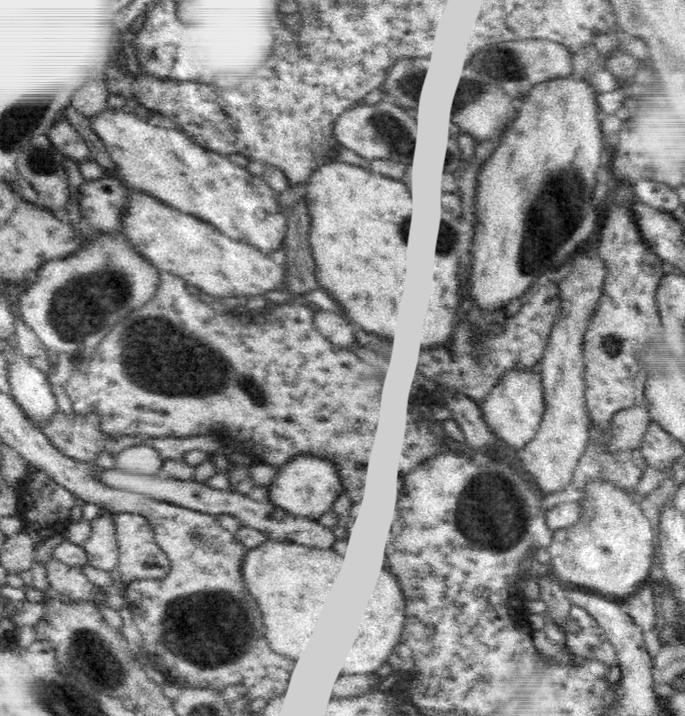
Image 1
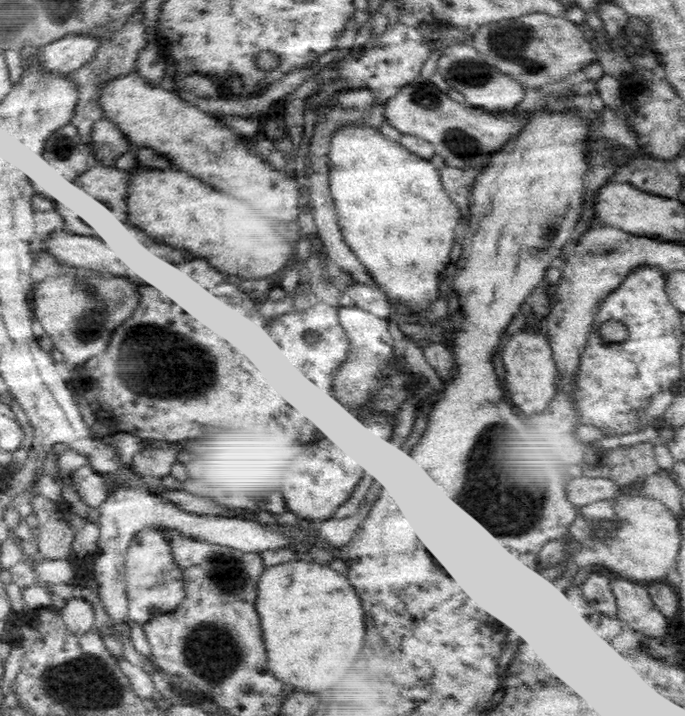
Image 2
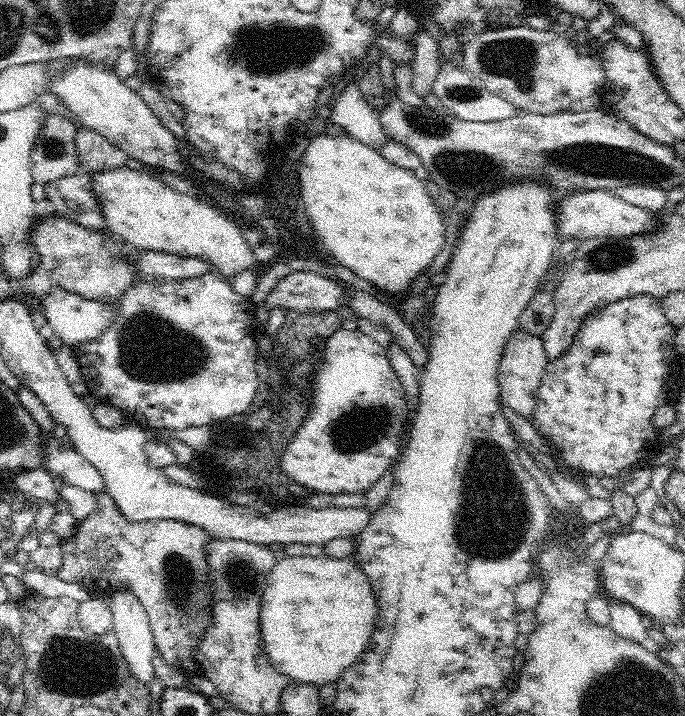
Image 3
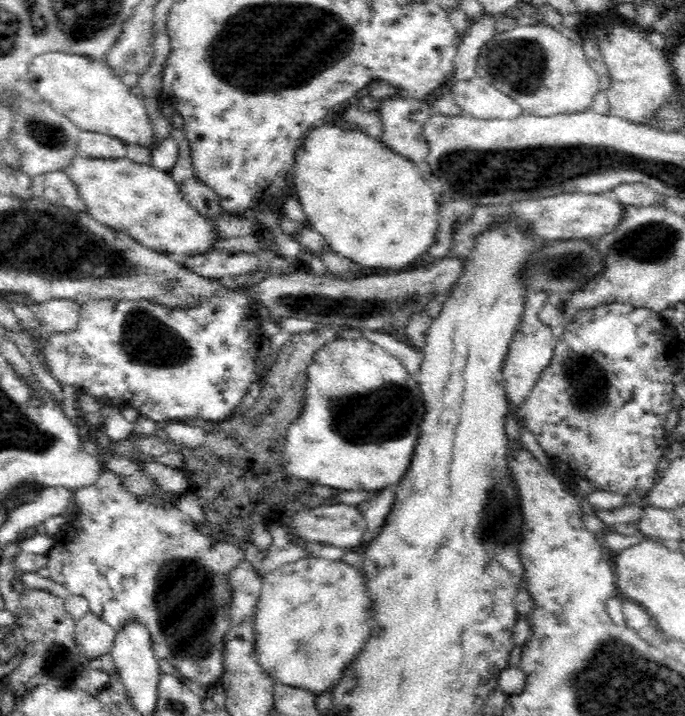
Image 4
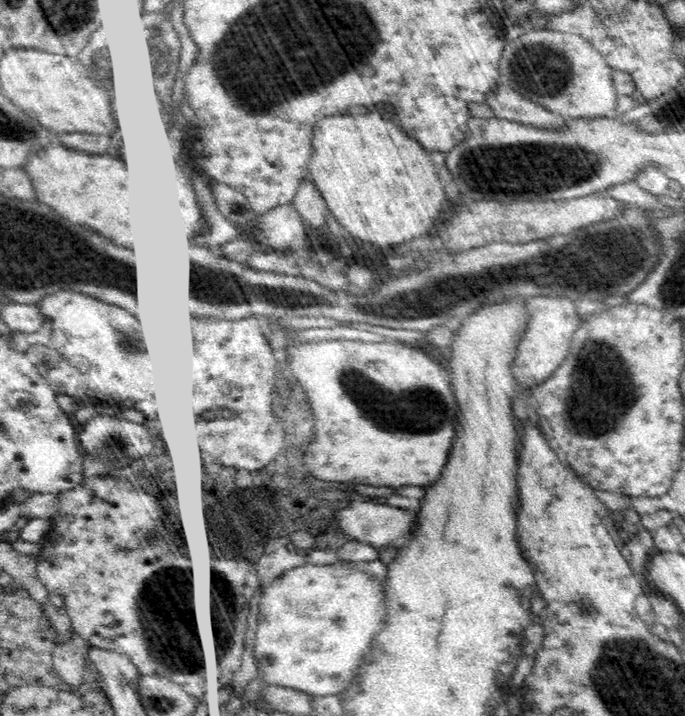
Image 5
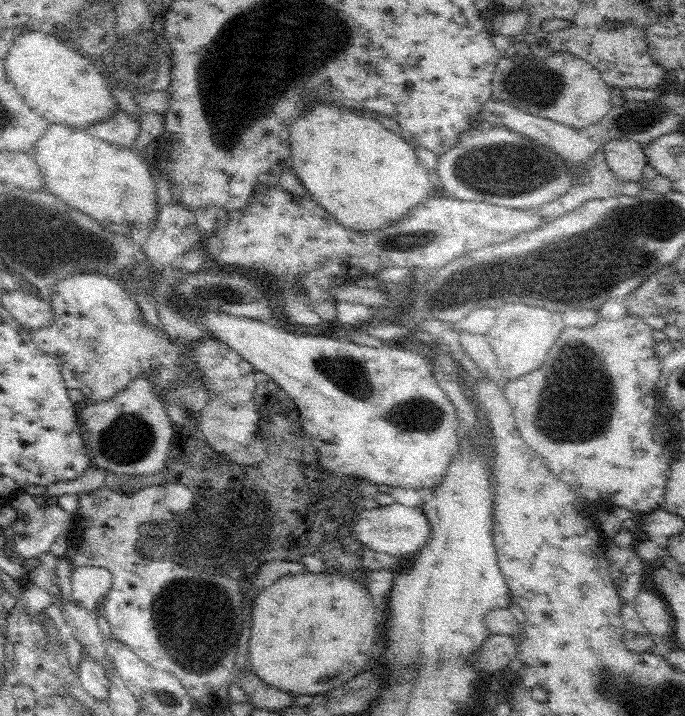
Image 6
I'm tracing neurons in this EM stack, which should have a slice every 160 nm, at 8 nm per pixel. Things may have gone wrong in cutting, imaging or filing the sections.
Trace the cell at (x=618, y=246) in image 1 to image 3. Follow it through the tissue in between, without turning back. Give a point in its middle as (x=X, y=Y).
(x=597, y=403)

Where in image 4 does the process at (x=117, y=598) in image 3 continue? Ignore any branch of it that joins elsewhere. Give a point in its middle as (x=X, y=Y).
(x=133, y=653)

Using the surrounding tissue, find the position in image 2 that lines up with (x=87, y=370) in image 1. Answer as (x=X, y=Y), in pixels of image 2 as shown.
(x=97, y=377)

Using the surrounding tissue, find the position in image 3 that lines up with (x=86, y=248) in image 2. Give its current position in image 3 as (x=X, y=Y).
(x=91, y=242)

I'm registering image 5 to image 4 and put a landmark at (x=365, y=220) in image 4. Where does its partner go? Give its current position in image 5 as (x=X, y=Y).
(x=377, y=218)

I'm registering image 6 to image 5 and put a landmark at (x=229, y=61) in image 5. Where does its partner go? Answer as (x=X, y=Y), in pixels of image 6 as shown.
(x=214, y=63)

